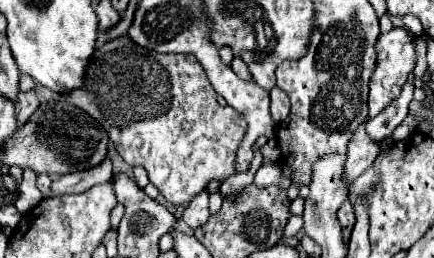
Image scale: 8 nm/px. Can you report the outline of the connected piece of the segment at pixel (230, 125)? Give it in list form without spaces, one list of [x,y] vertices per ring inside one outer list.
[[[125,35],[101,45],[101,51],[91,57],[85,87],[61,97],[99,121],[109,133],[117,153],[131,167],[145,167],[149,181],[171,205],[189,203],[197,193],[201,193],[201,189],[209,185],[211,179],[223,181],[233,175],[233,159],[237,145],[245,135],[245,121],[241,121],[241,115],[235,109],[221,107],[217,103],[217,93],[193,55],[159,55],[141,49],[131,41],[131,37]]]

